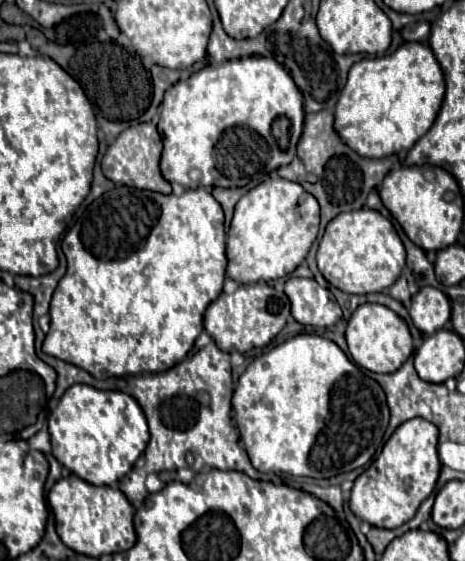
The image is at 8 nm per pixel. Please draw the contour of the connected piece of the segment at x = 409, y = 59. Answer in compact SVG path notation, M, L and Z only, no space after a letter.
M405 42L393 54L381 58L363 58L351 66L347 84L343 86L335 106L335 132L339 132L343 144L347 144L353 152L359 152L359 156L367 158L383 158L401 150L409 150L431 128L441 108L443 94L443 72L431 48L421 42Z

